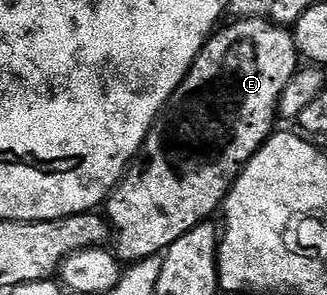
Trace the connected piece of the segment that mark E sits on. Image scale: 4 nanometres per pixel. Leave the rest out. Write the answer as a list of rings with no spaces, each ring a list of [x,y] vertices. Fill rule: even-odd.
[[[243,17],[232,23],[226,29],[218,28],[206,41],[163,115],[158,117],[141,150],[125,170],[125,176],[109,194],[107,216],[115,230],[115,253],[122,262],[164,254],[175,239],[210,220],[212,213],[224,206],[245,164],[275,132],[273,124],[279,121],[281,96],[299,68],[297,40],[286,26],[263,17]]]

